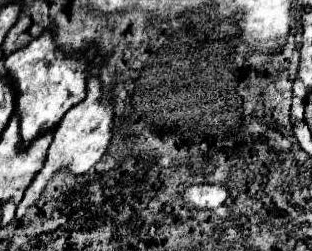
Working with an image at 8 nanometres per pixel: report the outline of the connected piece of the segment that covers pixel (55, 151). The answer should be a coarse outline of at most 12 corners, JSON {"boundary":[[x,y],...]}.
{"boundary":[[98,71],[70,109],[16,209],[22,219],[60,171],[84,175],[110,143]]}

